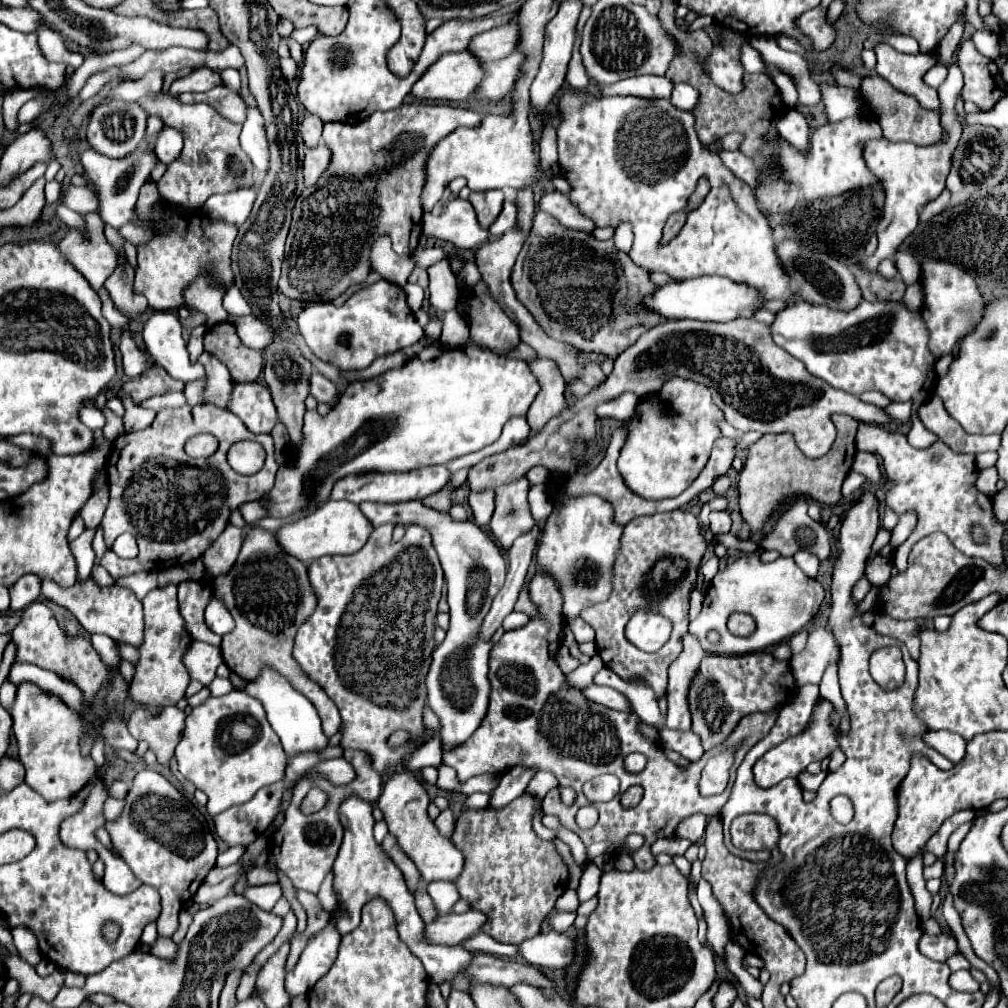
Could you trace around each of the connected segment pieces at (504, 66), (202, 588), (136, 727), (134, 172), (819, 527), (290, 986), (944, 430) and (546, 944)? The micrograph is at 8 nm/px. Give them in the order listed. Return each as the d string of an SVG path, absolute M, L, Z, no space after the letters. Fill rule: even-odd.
M512 53L500 61L484 63L484 81L476 93L472 93L474 99L488 99L488 101L500 101L514 85L518 73L520 73L522 55Z
M205 579L182 581L178 583L177 599L180 603L180 615L186 621L188 633L198 641L218 647L222 637L212 633L204 623L204 609L210 599L210 583L206 583Z
M138 705L126 721L126 727L136 741L148 743L148 749L156 753L160 765L166 765L174 757L174 749L184 731L184 719L186 713L176 705L164 707L158 715Z
M142 141L142 145L132 155L128 155L124 159L108 159L108 157L96 153L94 149L86 149L86 151L82 151L80 161L84 165L84 171L86 171L88 179L96 185L96 195L98 195L98 203L100 203L100 207L98 207L100 219L106 225L112 225L112 227L118 229L118 227L132 221L138 191L150 179L150 173L158 165L160 159L156 157L154 149L148 147L146 141ZM122 179L124 179L124 189L118 189L118 181L122 181Z
M796 497L786 511L776 519L776 525L760 539L762 549L776 549L780 555L792 557L796 551L806 549L820 561L830 557L830 533L822 523L816 523L806 513L806 503Z
M328 923L308 941L296 967L286 975L286 993L290 995L290 999L300 995L302 991L310 991L314 983L324 973L328 973L330 965L336 959L340 937L342 935L336 931L336 927Z
M932 395L930 401L920 405L918 419L926 429L936 433L946 445L950 445L958 453L978 455L982 451L996 451L1000 447L1000 435L968 435L956 419L948 411L944 411L944 403L938 395Z
M550 931L536 935L518 945L520 957L534 967L566 967L574 959L574 941L566 935Z

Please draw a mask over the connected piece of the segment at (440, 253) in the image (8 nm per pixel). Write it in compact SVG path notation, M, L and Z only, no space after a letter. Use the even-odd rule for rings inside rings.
M439 247L426 248L422 251L416 251L412 258L416 267L428 268L434 261L440 261L446 258L447 253Z

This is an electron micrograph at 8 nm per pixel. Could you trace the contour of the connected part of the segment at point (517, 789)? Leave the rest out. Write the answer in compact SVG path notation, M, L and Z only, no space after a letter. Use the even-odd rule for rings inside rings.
M514 767L508 773L504 773L500 777L498 787L490 793L490 809L502 809L504 805L508 805L510 801L514 801L516 797L520 797L528 785L528 781L532 779L534 771L526 769L526 767Z

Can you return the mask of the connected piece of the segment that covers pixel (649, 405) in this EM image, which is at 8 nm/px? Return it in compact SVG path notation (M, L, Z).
M668 377L660 391L640 397L634 417L622 423L628 437L618 457L618 471L624 483L628 483L628 489L646 499L680 495L698 477L700 469L704 469L712 451L712 443L722 437L722 431L718 427L720 421L724 421L724 415L720 413L720 409L716 409L716 405L712 405L708 387L696 381L688 381L684 377Z

